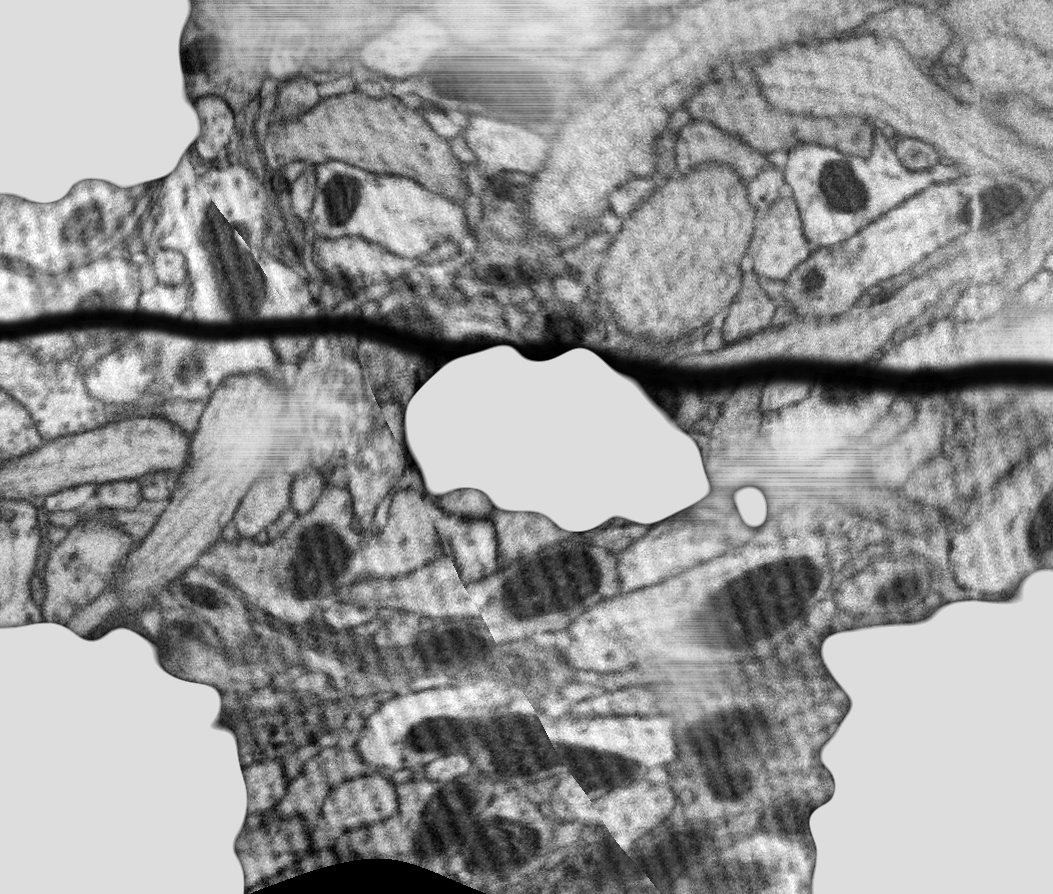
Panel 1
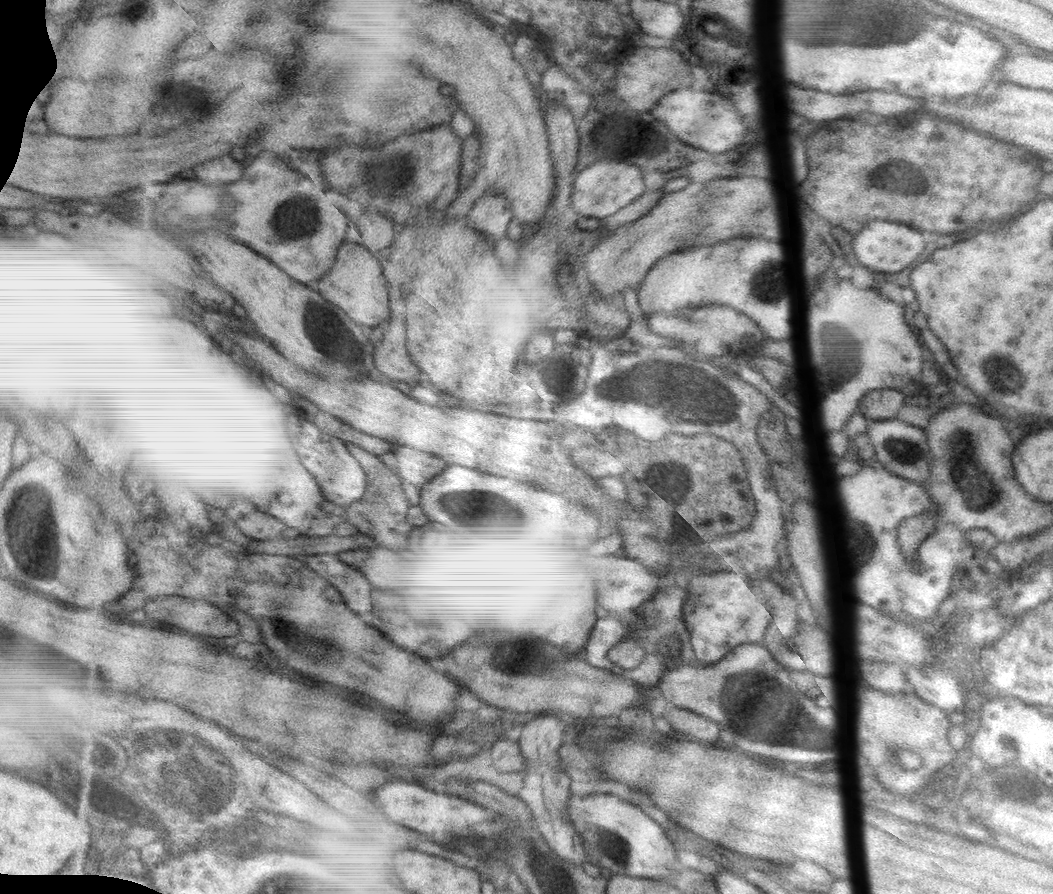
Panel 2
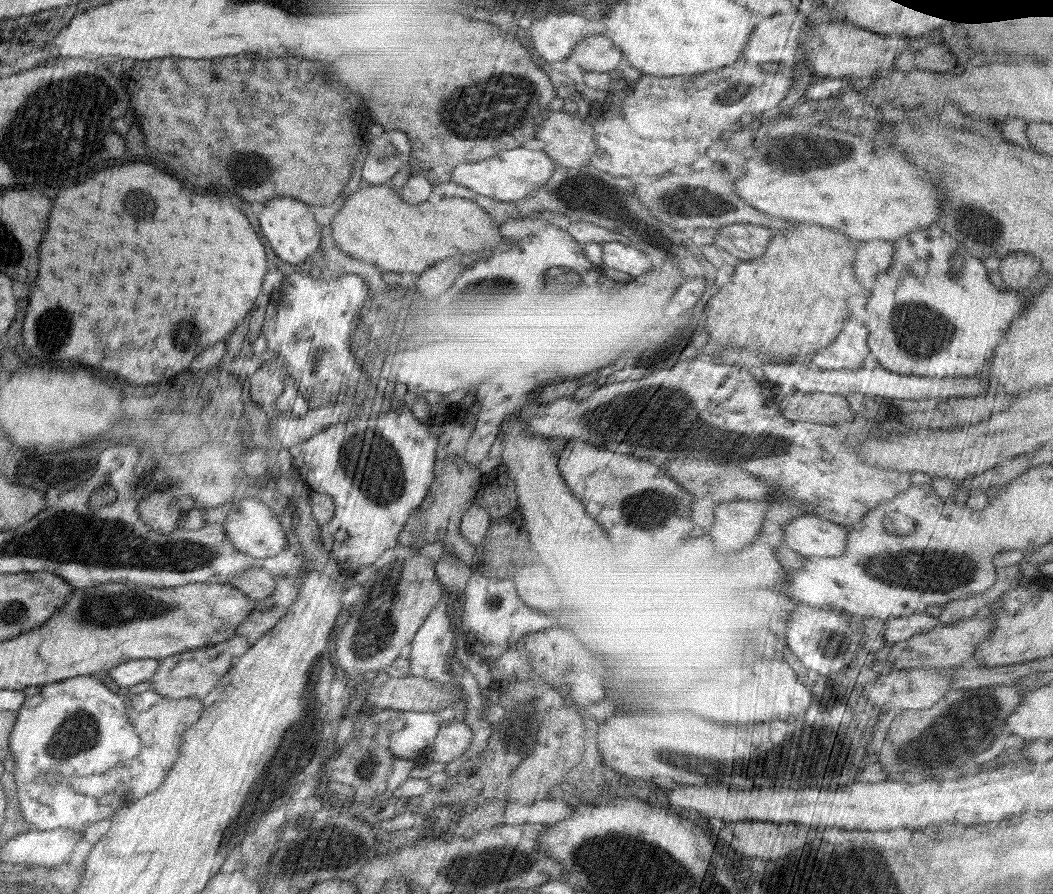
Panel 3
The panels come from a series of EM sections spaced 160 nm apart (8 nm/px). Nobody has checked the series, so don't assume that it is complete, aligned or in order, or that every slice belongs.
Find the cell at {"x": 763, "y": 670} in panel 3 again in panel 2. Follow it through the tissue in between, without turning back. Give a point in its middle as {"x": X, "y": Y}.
{"x": 448, "y": 631}

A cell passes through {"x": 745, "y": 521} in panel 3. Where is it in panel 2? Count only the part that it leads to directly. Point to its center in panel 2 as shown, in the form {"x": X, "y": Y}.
{"x": 418, "y": 466}

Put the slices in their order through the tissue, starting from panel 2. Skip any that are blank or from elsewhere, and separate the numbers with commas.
2, 1, 3

